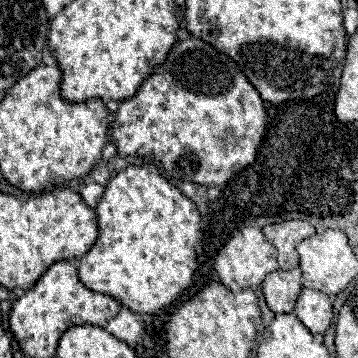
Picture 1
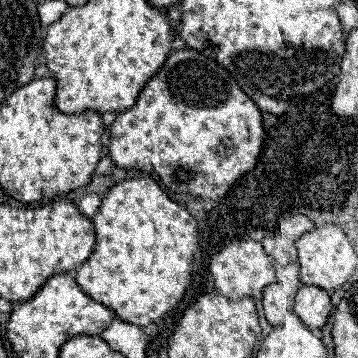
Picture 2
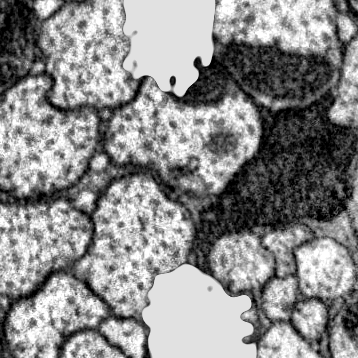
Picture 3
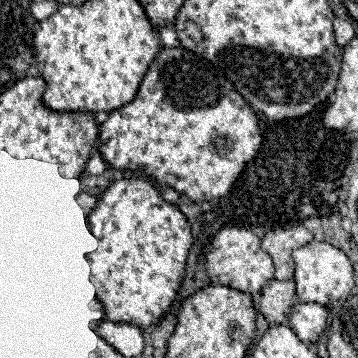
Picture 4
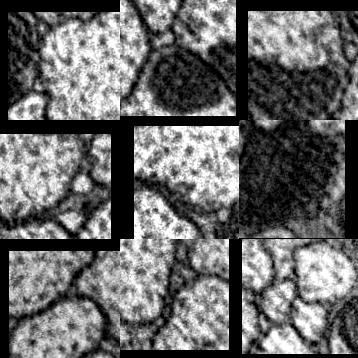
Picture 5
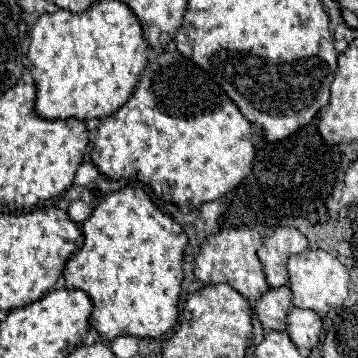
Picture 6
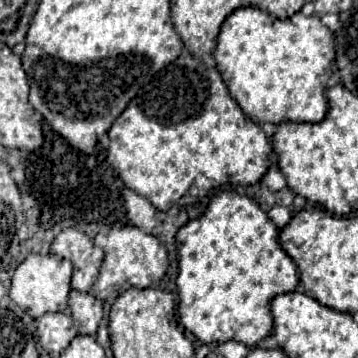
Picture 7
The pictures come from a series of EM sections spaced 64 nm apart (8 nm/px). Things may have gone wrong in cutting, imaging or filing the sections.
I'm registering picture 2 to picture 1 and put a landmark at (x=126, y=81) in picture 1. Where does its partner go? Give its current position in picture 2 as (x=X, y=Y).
(x=126, y=89)

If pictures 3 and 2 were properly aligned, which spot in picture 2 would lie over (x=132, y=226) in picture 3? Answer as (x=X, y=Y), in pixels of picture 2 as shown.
(x=132, y=234)

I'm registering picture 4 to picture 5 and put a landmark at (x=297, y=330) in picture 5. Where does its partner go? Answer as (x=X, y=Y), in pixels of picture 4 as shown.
(x=294, y=334)

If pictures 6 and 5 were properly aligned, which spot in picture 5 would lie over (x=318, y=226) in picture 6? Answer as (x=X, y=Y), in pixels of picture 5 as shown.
(x=305, y=225)

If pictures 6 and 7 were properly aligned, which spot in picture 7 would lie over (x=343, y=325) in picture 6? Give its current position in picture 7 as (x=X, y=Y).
(x=14, y=325)

